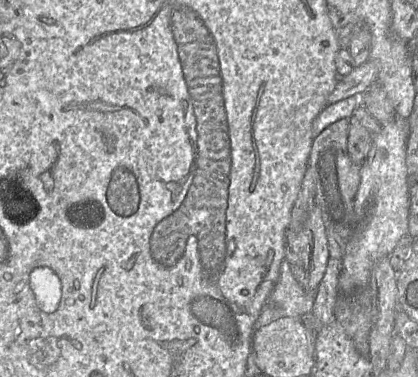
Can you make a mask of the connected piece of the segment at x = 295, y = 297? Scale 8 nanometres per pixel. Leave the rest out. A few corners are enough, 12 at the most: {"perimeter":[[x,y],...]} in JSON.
{"perimeter":[[284,259],[255,329],[282,317],[300,318],[315,298],[305,294]]}

